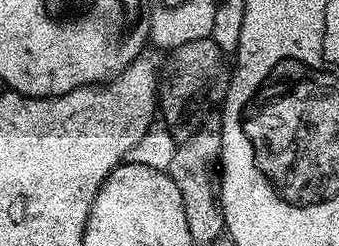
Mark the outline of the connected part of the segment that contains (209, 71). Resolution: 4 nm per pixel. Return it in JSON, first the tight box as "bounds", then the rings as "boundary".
{"bounds":[161,37,231,143],"boundary":[[[210,37],[181,44],[173,50],[171,67],[161,82],[161,122],[176,143],[189,140],[227,96],[231,83],[229,58]]]}

